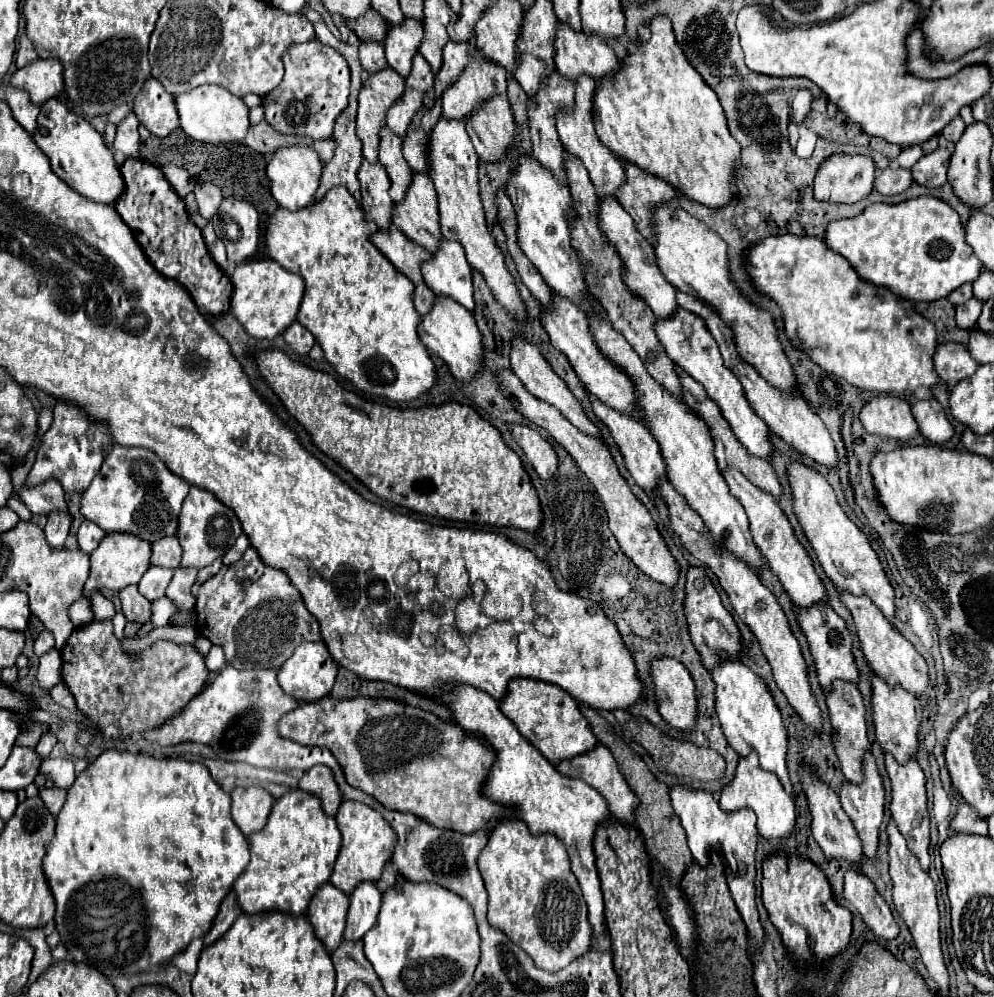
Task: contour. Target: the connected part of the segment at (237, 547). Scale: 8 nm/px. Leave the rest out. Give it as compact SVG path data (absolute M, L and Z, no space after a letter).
M241 534L241 536L237 538L237 542L231 546L231 550L223 556L223 564L225 564L225 566L235 564L235 562L243 556L243 552L245 552L249 546L251 546L251 544L249 544L249 538L247 538L245 534Z

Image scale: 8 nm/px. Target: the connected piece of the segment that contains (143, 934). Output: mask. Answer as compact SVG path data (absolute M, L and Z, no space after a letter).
M115 748L103 752L95 762L91 762L67 790L67 800L61 812L57 814L53 842L47 850L47 856L43 858L43 872L57 906L55 926L73 962L87 964L107 978L119 974L137 974L143 970L151 970L159 964L167 964L175 954L183 952L193 938L203 938L211 928L215 914L219 912L221 900L229 894L235 878L245 870L249 862L249 844L241 834L241 830L235 826L229 806L231 806L229 794L221 790L221 786L211 778L209 770L199 762L187 762L179 758L153 758L147 754L131 754L127 750Z

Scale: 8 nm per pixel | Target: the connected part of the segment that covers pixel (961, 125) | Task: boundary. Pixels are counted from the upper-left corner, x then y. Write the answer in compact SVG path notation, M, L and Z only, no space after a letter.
M957 116L957 118L953 118L953 120L949 122L949 126L947 126L947 128L943 128L943 132L941 132L941 134L943 134L947 140L957 142L957 140L961 138L963 130L965 130L965 122L961 120L961 116Z

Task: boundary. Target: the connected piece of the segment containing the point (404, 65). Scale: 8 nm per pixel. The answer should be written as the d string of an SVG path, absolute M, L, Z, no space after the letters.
M405 18L399 26L389 26L383 46L387 46L387 62L403 78L411 70L411 58L423 40L423 26L419 20Z

